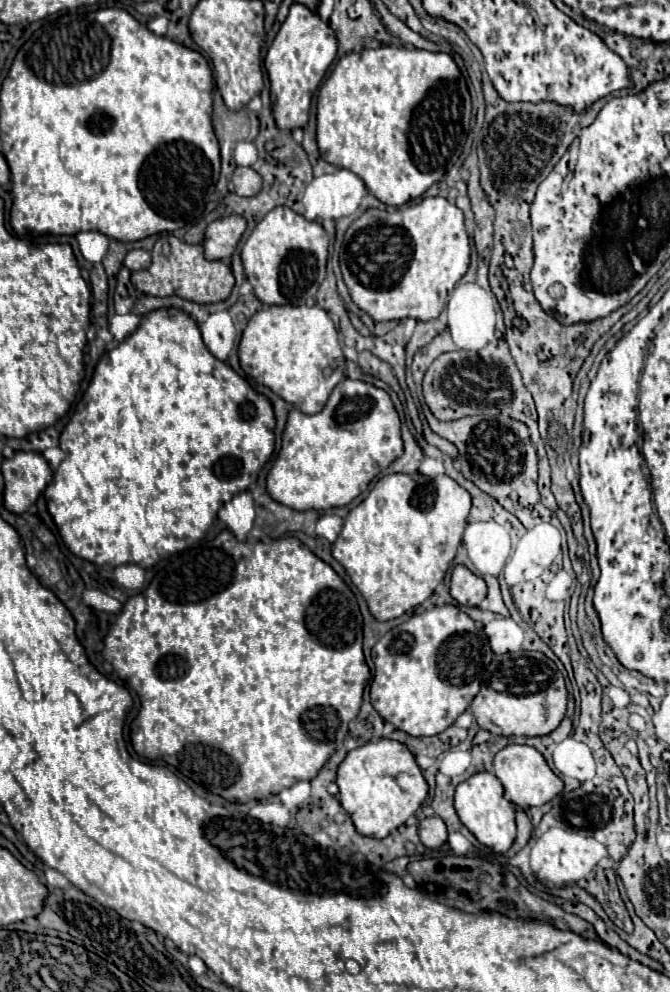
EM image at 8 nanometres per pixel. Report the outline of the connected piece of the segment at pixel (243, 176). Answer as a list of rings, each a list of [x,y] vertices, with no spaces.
[[[237,166],[233,172],[233,190],[239,196],[255,196],[261,190],[261,176],[253,168]]]

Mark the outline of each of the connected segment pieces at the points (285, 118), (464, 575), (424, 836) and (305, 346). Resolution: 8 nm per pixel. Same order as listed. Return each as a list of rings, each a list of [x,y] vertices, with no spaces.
[[[293,4],[287,20],[283,22],[265,56],[265,68],[271,80],[271,106],[279,128],[293,130],[307,124],[313,92],[325,78],[325,72],[331,66],[335,54],[337,36],[333,28],[323,22],[317,12],[305,8],[303,4]]]
[[[455,566],[451,576],[451,596],[463,606],[479,606],[487,596],[487,584],[467,566]]]
[[[439,816],[425,818],[419,824],[419,838],[427,848],[439,848],[447,842],[447,828]]]
[[[263,306],[257,310],[239,342],[239,362],[241,368],[257,382],[267,388],[271,388],[275,394],[279,394],[283,400],[293,404],[305,414],[317,414],[325,406],[331,390],[345,378],[343,364],[347,364],[341,342],[339,342],[339,330],[335,322],[329,318],[329,314],[319,306]]]

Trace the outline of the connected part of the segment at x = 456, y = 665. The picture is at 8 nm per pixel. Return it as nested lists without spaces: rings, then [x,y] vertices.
[[[453,604],[435,606],[423,614],[411,616],[407,622],[391,628],[371,650],[375,662],[375,676],[371,682],[371,704],[383,720],[411,736],[435,736],[449,728],[461,712],[467,710],[479,692],[483,664],[493,660],[489,642],[485,640],[483,626],[477,628],[463,610]]]

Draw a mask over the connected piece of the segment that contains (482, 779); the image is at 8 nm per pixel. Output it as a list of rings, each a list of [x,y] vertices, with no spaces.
[[[477,772],[471,778],[467,778],[465,782],[461,782],[455,792],[455,810],[461,818],[461,822],[473,832],[473,836],[481,844],[489,846],[497,854],[503,854],[511,848],[511,844],[515,840],[515,832],[517,832],[515,806],[505,798],[503,784],[495,774]]]

